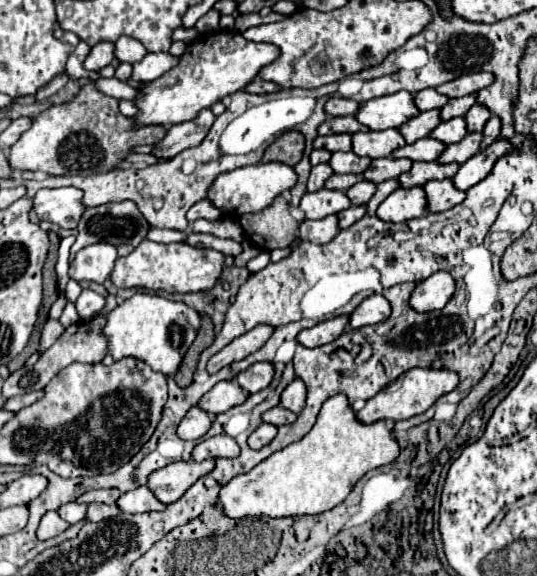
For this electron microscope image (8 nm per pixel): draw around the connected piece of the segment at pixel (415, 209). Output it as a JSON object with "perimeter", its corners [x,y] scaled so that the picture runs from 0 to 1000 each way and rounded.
{"perimeter":[[[784,325],[736,328],[702,363],[702,377],[724,387],[750,387],[795,370],[795,345]]]}

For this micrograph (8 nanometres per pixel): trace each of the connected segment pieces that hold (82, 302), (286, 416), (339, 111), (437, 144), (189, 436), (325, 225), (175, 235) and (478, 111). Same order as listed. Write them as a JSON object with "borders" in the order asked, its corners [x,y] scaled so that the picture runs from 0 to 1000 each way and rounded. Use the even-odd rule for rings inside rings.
{"borders":[[[[155,502],[151,512],[147,512],[147,519],[140,523],[143,543],[147,543],[147,550],[155,550],[155,554],[162,554],[162,550],[177,547],[181,540],[188,540],[192,530],[196,530],[196,516],[188,516],[184,509],[177,509],[177,505],[169,505],[169,502]]],[[[516,703],[516,707],[501,710],[501,714],[493,714],[486,724],[490,724],[493,734],[505,734],[505,738],[512,738],[512,741],[523,741],[523,738],[546,734],[546,731],[553,727],[549,717],[542,717],[538,710],[527,710],[523,703]]],[[[616,168],[605,179],[605,196],[616,203],[631,203],[631,200],[661,200],[661,193],[669,189],[669,179],[657,172],[639,172],[639,168]]],[[[788,238],[765,252],[736,259],[736,266],[728,266],[728,269],[736,276],[758,273],[765,280],[810,280],[825,266],[825,259],[829,259],[829,252],[821,245],[803,241],[803,238]]],[[[356,707],[348,714],[348,724],[341,724],[341,731],[330,741],[330,755],[345,766],[367,766],[374,762],[393,741],[393,724],[389,717],[382,717],[374,707]]],[[[609,373],[590,384],[568,380],[557,391],[557,411],[564,418],[579,418],[579,422],[613,422],[628,405],[631,405],[628,373]]],[[[281,398],[274,405],[277,418],[292,418],[292,422],[326,422],[326,418],[341,418],[348,408],[337,401],[322,401],[322,398]]],[[[881,182],[870,200],[866,200],[866,214],[870,214],[870,227],[881,231],[881,227],[896,227],[907,214],[907,207],[914,203],[914,196],[899,186],[899,182]]]]}

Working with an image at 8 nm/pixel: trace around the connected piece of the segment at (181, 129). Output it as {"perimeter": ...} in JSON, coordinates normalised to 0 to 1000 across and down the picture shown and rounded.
{"perimeter":[[[378,189],[363,207],[315,220],[311,234],[285,255],[281,266],[292,276],[315,280],[326,269],[333,269],[337,262],[345,262],[352,255],[367,255],[389,231],[397,210],[400,210],[400,200],[393,196],[393,189]]]}

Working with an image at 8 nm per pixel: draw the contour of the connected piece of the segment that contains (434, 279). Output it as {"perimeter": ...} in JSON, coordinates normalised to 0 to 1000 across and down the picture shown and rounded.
{"perimeter":[[[814,470],[791,488],[777,491],[762,530],[780,543],[799,543],[810,536],[825,536],[847,505],[847,488],[832,470]]]}

